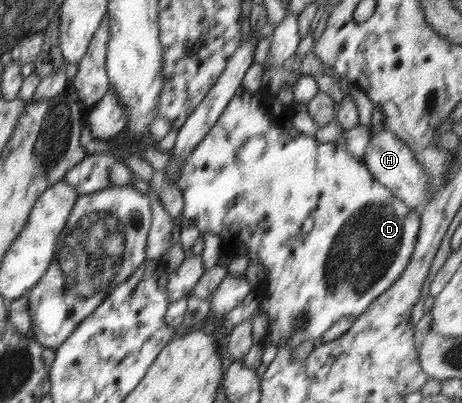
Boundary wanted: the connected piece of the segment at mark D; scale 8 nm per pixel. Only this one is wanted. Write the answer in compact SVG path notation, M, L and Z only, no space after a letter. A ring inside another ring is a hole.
M242 86L237 89L235 96L227 103L223 114L217 119L217 122L211 127L211 130L206 134L206 137L203 138L201 142L193 149L193 152L186 158L186 161L182 164L180 171L178 172L179 182L177 182L177 188L181 191L183 195L183 208L182 208L182 218L184 221L193 222L193 224L200 230L201 233L213 233L218 237L222 238L222 243L224 247L228 247L228 244L233 242L233 248L237 251L242 246L247 246L248 251L247 255L253 262L257 262L257 264L261 264L266 272L266 280L267 280L267 290L265 290L265 294L263 297L259 297L260 301L258 304L258 310L256 312L260 314L267 314L268 318L268 326L267 331L264 337L261 340L261 345L264 347L267 344L273 344L273 346L279 347L287 347L290 348L291 351L296 346L299 346L302 342L306 340L319 338L322 334L331 328L341 317L345 315L358 315L361 314L370 304L377 298L381 296L381 294L385 293L387 289L390 288L391 285L394 284L395 281L398 280L399 275L404 272L406 269L407 263L410 261L412 252L414 251L415 243L417 242L418 232L420 229L420 213L417 213L415 210L412 210L410 206L407 206L400 198L397 198L391 190L387 189L382 183L377 182L374 176L371 176L369 169L366 165L359 159L356 159L349 154L346 149L346 141L344 138L337 139L336 141L329 141L326 143L320 143L315 137L310 137L304 134L301 134L295 127L294 124L287 124L285 122L285 127L283 127L283 114L285 116L289 116L287 114L287 110L284 109L284 106L277 99L275 91L269 94L268 98L263 96L263 94L259 94L259 92L254 92L253 94L246 91ZM303 313L306 316L306 324L304 326L299 326L298 328L292 328L292 322Z

